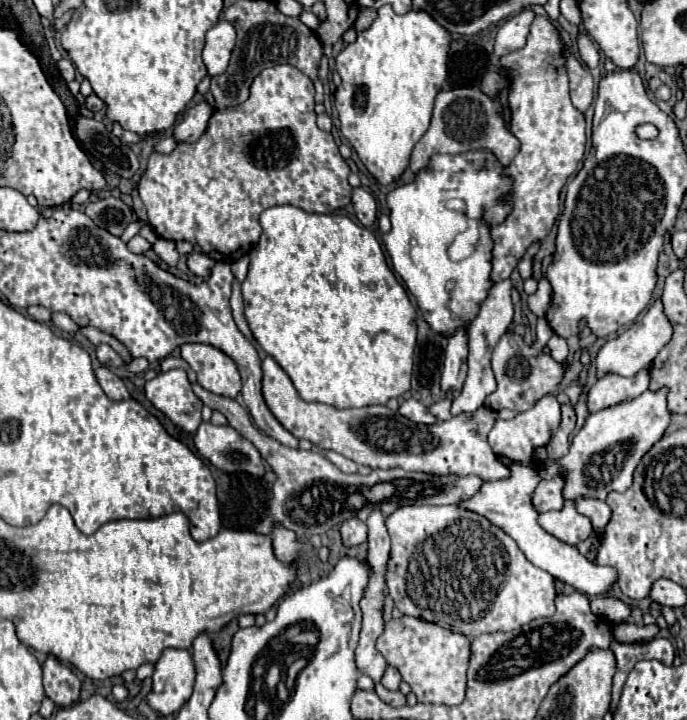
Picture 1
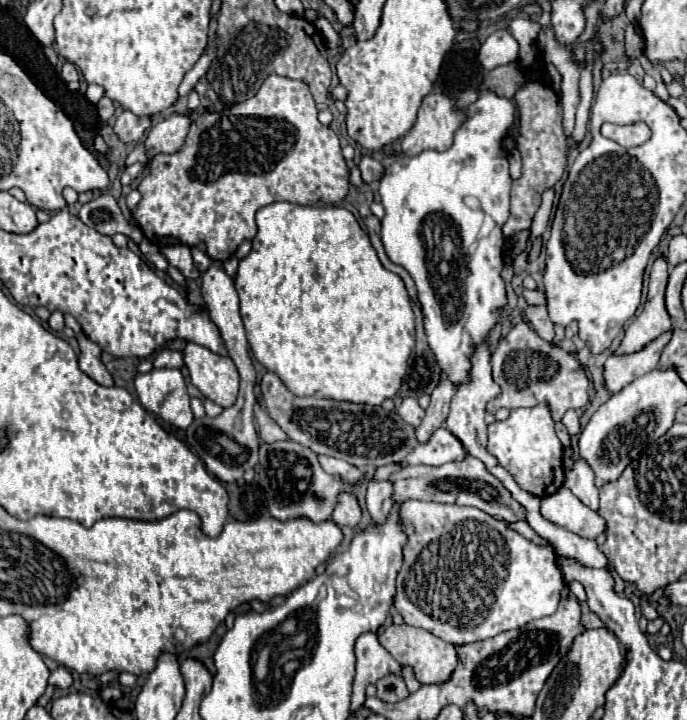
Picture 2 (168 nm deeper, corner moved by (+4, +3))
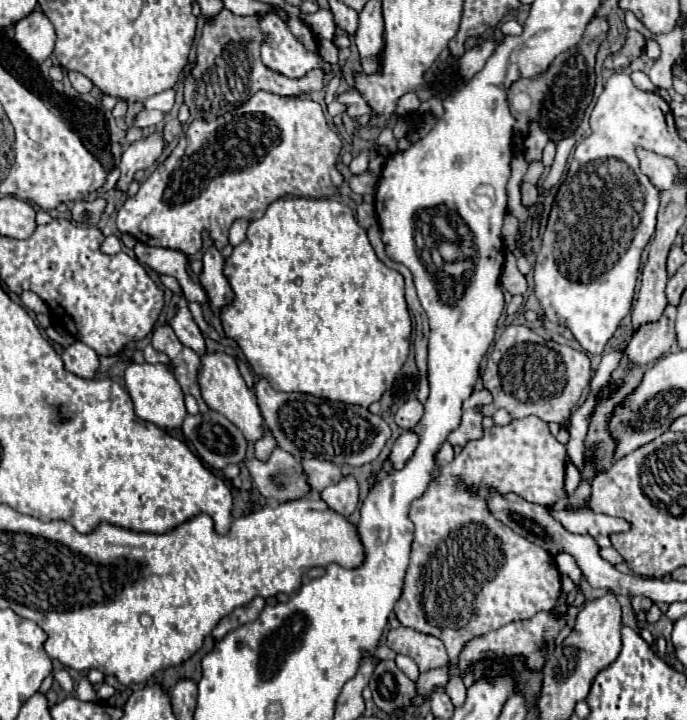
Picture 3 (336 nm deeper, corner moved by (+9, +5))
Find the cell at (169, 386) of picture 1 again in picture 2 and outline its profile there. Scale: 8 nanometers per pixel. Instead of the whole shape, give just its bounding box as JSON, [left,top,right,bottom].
[135,369,193,429]

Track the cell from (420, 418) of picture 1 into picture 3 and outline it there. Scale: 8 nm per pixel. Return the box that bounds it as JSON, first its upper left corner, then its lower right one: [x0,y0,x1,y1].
[396,399,424,429]

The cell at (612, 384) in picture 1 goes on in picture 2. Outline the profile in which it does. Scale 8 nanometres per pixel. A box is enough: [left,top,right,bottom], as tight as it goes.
[605,329,671,393]

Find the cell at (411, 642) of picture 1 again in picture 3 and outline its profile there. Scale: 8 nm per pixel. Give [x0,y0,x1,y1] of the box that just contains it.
[386,627,448,673]

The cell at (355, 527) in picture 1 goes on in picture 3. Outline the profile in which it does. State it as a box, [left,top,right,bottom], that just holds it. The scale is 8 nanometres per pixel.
[320,477,358,517]

